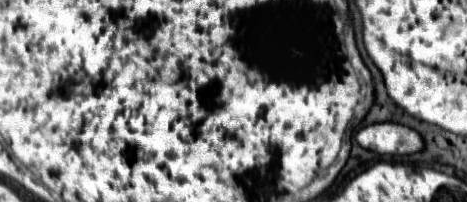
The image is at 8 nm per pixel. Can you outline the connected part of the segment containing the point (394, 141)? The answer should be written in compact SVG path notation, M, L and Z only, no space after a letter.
M394 122L364 126L356 134L356 142L366 150L378 154L394 154L394 156L414 154L424 148L422 136L416 130Z

